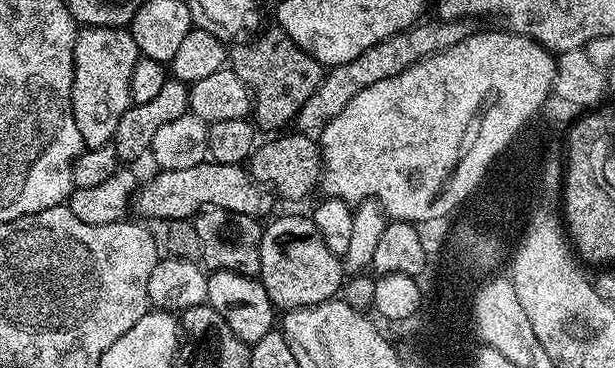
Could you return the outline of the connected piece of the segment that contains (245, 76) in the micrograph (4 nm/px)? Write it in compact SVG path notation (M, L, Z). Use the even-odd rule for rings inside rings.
M273 28L263 35L259 45L235 44L235 49L229 50L228 65L250 91L252 117L257 128L282 131L287 128L285 125L289 121L291 124L297 118L308 99L318 90L324 76L324 66L311 53L304 52L291 41L282 28Z

